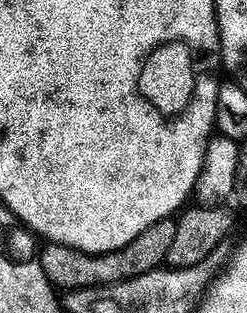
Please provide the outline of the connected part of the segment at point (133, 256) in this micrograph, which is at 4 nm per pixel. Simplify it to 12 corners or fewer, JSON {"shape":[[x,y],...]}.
{"shape":[[175,219],[113,252],[48,242],[40,265],[52,287],[101,288],[161,267]]}

